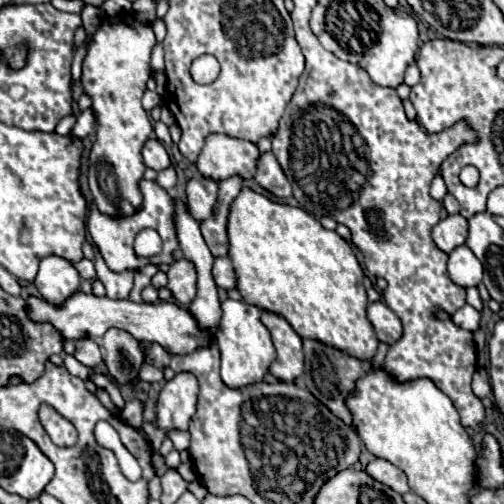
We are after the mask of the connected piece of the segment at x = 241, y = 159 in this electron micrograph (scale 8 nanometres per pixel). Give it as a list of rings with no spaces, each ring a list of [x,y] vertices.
[[[214,133],[206,137],[206,145],[198,157],[196,167],[212,181],[222,181],[232,175],[252,179],[258,157],[260,151],[254,143]]]

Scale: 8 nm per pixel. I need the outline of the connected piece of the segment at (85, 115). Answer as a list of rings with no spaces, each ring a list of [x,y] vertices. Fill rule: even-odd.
[[[86,109],[78,115],[78,121],[72,129],[72,135],[84,139],[88,133],[92,133],[92,129],[96,129],[96,115],[92,113],[92,109]]]

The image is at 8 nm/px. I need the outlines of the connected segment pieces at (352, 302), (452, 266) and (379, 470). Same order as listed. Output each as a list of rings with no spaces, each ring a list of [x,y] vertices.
[[[242,189],[230,207],[228,239],[230,259],[238,277],[238,291],[246,303],[282,315],[302,339],[320,341],[360,361],[370,361],[374,357],[380,341],[376,339],[372,323],[366,315],[368,295],[362,285],[364,271],[350,243],[344,241],[336,231],[324,229],[300,207],[278,205],[252,189]]]
[[[460,245],[450,253],[448,259],[448,275],[460,287],[474,287],[482,281],[482,263],[478,257],[466,247]]]
[[[374,459],[374,461],[370,461],[364,471],[366,471],[372,479],[376,479],[376,481],[388,485],[388,487],[392,487],[392,489],[394,489],[396,493],[400,493],[400,495],[404,495],[404,493],[410,491],[406,475],[404,475],[396,465],[388,463],[388,461],[384,461],[384,459]]]

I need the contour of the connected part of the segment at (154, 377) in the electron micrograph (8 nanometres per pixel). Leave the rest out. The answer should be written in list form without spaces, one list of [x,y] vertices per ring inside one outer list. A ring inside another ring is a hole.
[[[145,363],[138,373],[141,381],[155,383],[164,379],[163,371]]]

